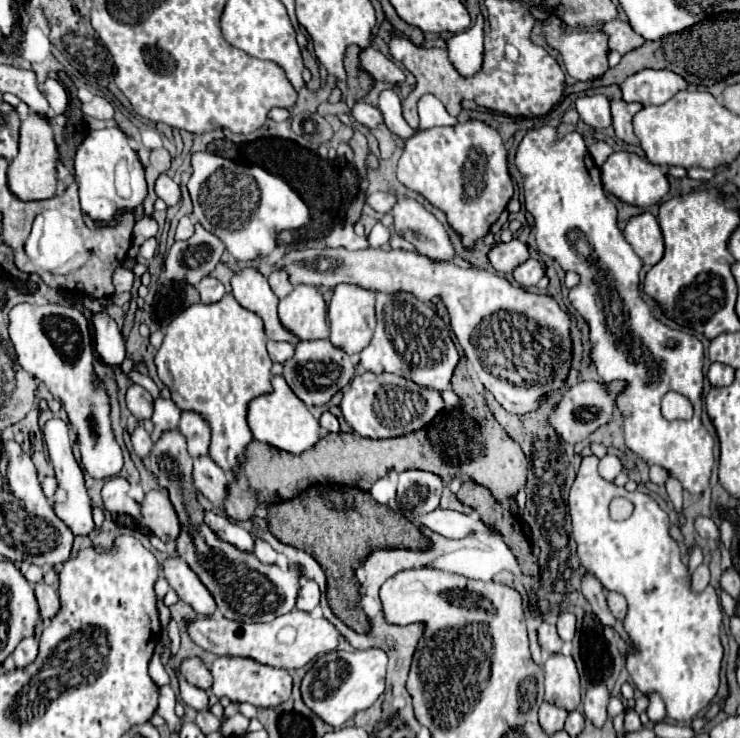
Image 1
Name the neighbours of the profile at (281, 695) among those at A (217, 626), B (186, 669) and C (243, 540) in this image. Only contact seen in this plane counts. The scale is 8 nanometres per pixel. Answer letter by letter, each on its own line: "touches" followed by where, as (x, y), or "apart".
A: touches (254, 660)
B: touches (212, 678)
C: apart

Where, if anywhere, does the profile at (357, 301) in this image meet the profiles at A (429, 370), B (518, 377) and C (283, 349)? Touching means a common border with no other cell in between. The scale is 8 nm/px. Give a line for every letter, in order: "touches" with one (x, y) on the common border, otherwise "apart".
A: touches (374, 329)
B: touches (355, 284)
C: apart

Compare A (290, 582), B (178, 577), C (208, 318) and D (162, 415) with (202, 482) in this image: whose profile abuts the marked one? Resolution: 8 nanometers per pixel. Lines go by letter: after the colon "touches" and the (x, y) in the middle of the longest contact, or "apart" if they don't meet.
A: touches (191, 476)
B: apart
C: touches (217, 463)
D: apart

